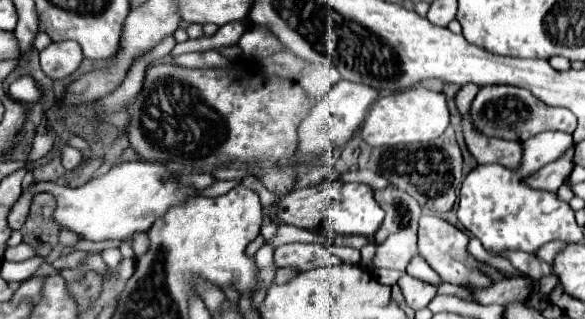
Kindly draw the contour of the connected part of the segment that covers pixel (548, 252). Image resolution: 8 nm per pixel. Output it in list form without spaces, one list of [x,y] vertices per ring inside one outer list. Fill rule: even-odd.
[[[551,241],[551,243],[545,243],[543,247],[539,247],[539,251],[535,253],[541,261],[553,261],[553,257],[561,251],[565,247],[565,243],[563,241]]]

